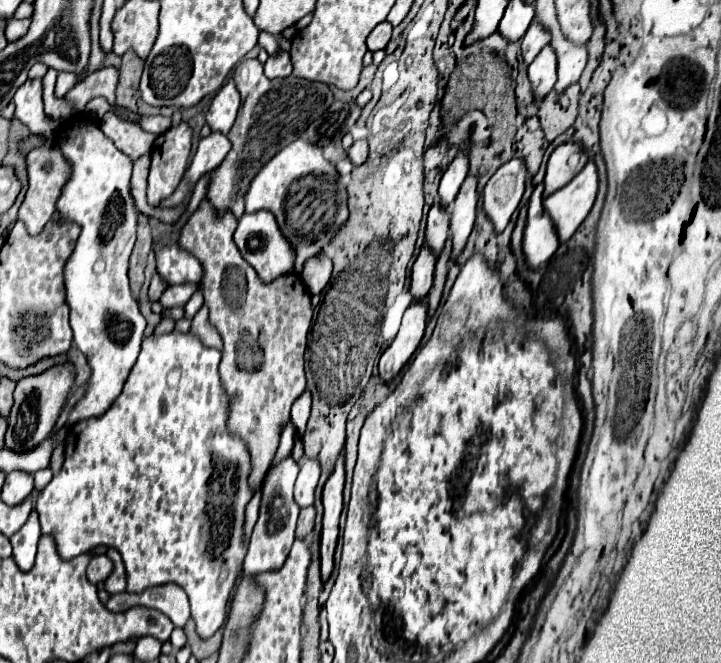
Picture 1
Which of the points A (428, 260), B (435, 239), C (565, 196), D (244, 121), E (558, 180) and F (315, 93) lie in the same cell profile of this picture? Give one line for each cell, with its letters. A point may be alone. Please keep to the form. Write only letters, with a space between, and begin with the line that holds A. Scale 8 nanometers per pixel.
A
B
C
D F
E

